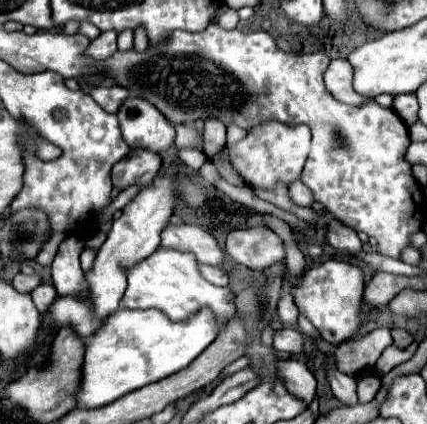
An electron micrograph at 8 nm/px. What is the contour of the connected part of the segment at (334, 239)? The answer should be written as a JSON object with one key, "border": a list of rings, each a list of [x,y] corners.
{"border":[[[332,219],[328,225],[328,233],[326,233],[328,243],[340,251],[340,253],[348,253],[348,255],[358,255],[362,251],[362,241],[358,239],[354,229],[348,229],[346,225],[342,225],[340,221]]]}

